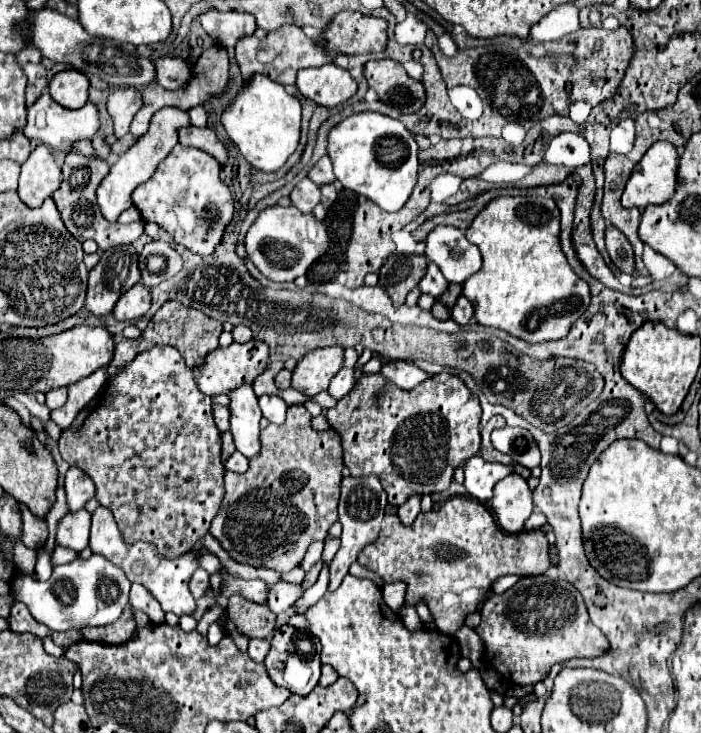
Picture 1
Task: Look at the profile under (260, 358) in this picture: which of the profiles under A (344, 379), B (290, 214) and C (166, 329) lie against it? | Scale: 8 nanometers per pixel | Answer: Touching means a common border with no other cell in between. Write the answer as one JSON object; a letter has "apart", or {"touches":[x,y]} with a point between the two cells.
{"A":"apart","B":"apart","C":{"touches":[205,356]}}

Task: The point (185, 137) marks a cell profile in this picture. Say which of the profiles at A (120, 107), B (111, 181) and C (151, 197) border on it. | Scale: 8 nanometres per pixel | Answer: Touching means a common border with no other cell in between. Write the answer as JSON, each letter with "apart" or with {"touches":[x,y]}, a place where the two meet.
{"A":"apart","B":{"touches":[179,128]},"C":{"touches":[202,150]}}

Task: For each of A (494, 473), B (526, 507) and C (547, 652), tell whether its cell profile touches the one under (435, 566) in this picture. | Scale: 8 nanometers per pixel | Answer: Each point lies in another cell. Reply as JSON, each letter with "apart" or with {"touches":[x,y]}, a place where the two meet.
{"A":{"touches":[476,498]},"B":{"touches":[499,524]},"C":{"touches":[534,575]}}

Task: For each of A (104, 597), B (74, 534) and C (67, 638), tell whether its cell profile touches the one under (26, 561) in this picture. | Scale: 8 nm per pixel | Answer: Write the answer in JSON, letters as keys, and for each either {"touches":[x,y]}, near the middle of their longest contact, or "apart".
{"A":{"touches":[24,573]},"B":"apart","C":"apart"}

